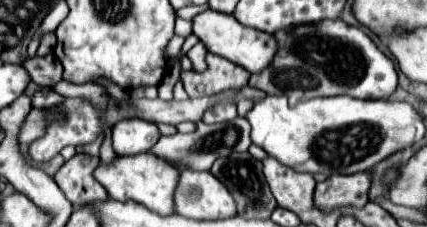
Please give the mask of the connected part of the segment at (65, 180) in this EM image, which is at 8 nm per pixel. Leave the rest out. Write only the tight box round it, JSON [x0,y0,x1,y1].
[54,152,108,206]

